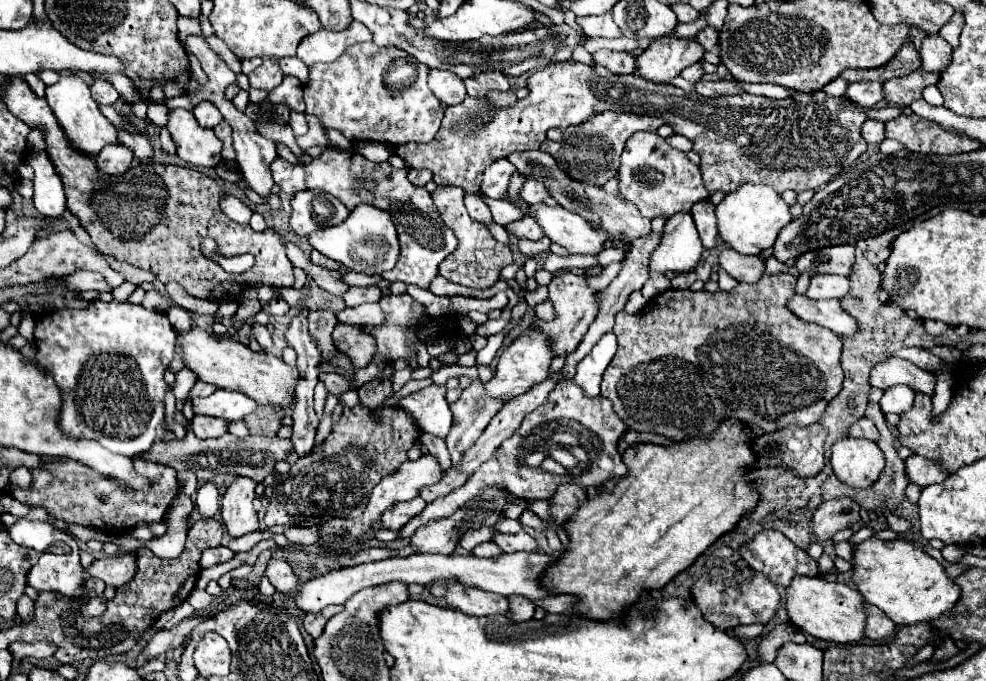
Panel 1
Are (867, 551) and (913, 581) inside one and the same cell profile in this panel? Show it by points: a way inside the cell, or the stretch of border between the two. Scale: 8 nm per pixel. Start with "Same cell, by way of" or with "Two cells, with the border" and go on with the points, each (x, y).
Same cell, by way of (879, 549), (915, 567)

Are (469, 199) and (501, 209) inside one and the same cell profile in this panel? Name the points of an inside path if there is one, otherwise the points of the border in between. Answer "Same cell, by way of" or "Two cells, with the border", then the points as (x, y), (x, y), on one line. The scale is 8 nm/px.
Two cells, with the border (475, 193), (476, 195), (478, 195), (478, 198), (480, 198), (482, 202), (485, 202), (486, 206), (490, 208), (494, 219), (494, 223)

